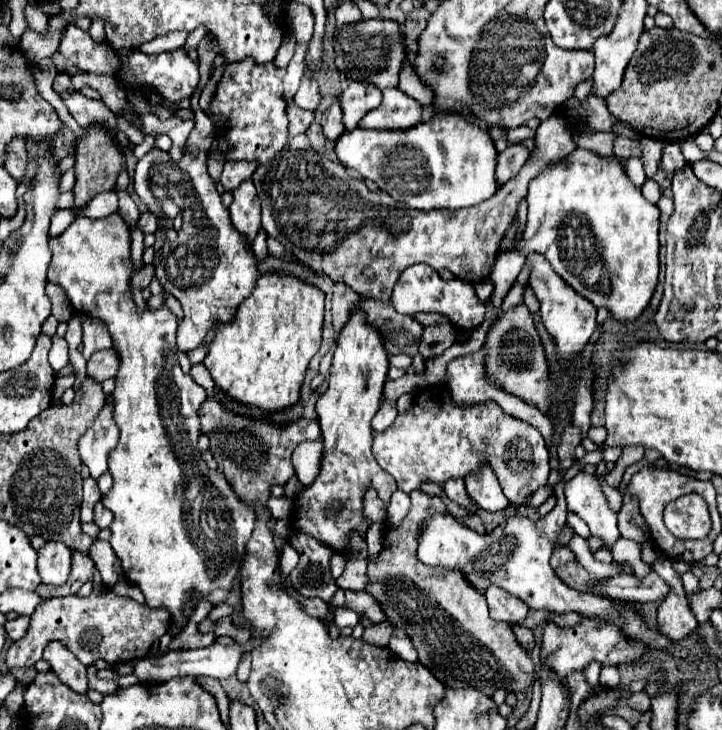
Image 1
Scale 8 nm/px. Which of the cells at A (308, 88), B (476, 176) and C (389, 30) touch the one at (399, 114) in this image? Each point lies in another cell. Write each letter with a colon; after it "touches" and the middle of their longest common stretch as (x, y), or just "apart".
A: apart
B: touches (388, 129)
C: touches (389, 86)

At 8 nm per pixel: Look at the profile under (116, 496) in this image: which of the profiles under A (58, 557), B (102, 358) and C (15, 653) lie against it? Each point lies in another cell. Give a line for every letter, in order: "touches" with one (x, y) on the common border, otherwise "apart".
A: apart
B: touches (118, 360)
C: touches (159, 608)

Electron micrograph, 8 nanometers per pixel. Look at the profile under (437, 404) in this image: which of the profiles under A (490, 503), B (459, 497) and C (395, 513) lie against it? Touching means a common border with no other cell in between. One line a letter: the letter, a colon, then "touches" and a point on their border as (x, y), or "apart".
A: touches (500, 484)
B: touches (452, 477)
C: touches (402, 490)

